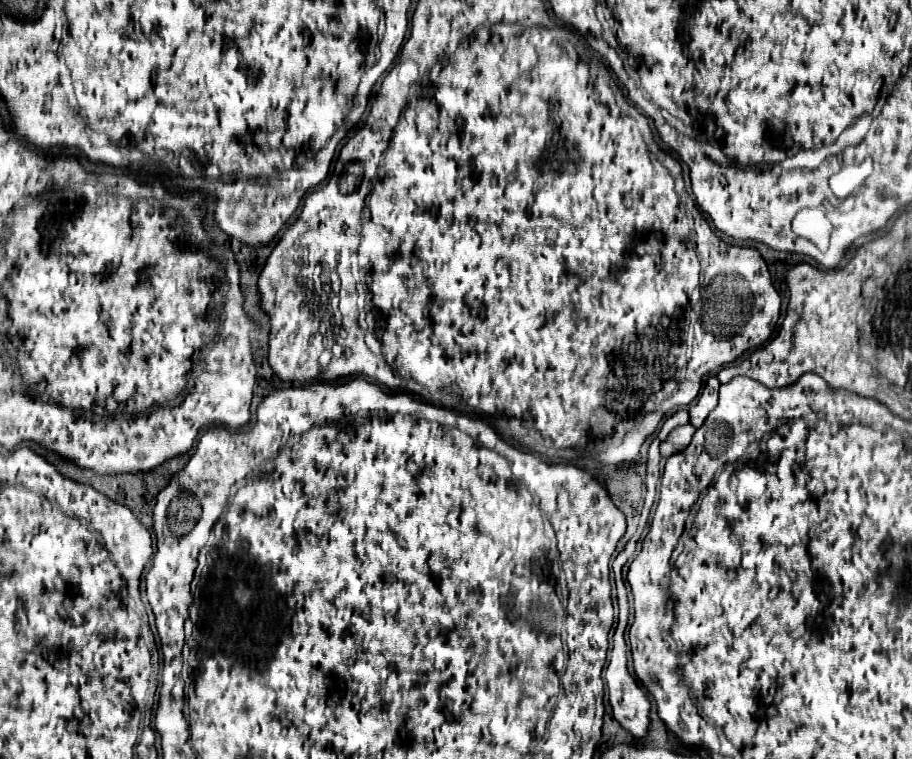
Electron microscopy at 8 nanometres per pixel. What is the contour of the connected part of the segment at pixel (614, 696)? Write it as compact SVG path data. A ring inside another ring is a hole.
M654 489L654 499L652 499L652 505L646 505L646 511L644 511L644 515L648 515L648 517L644 517L644 519L646 519L646 521L644 521L644 523L640 523L640 525L637 524L637 533L636 533L636 536L635 537L632 537L625 545L624 549L617 555L617 557L615 558L614 560L614 565L612 567L614 573L616 573L616 589L618 589L618 607L620 607L620 613L618 613L618 627L616 627L616 631L614 631L614 637L612 637L612 651L610 651L610 661L608 661L608 667L606 667L606 683L608 683L608 691L610 691L610 703L612 703L612 715L614 715L614 719L616 719L616 721L618 721L618 723L620 723L620 725L622 725L622 727L624 727L624 729L626 729L626 731L630 731L630 733L632 733L632 735L634 735L634 737L644 737L644 735L646 735L646 731L648 731L648 721L650 721L650 701L648 701L648 697L646 697L646 693L644 693L644 689L642 689L642 687L640 687L640 685L638 685L638 681L636 681L636 679L634 679L634 677L632 677L632 675L630 675L630 671L628 671L628 659L626 659L626 641L624 641L624 631L627 631L627 626L629 624L629 612L630 612L630 605L629 605L629 600L628 600L628 597L626 597L626 587L624 587L624 581L622 581L622 568L623 566L626 564L627 560L630 558L630 556L632 556L635 551L636 551L636 548L637 548L637 542L639 541L641 534L643 533L646 525L647 525L647 522L648 522L648 519L649 519L649 514L650 514L650 510L651 510L651 507L653 506L654 504L654 501L655 501L655 497L656 497L656 489Z

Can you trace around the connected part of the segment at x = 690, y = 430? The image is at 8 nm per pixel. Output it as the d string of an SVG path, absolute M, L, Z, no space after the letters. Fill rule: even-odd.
M688 423L688 425L682 425L682 427L676 427L676 429L668 435L668 439L660 443L660 453L662 453L662 457L666 459L668 455L672 455L672 453L676 453L676 451L686 449L686 447L690 445L694 433L696 433L696 429L694 429L690 423Z

